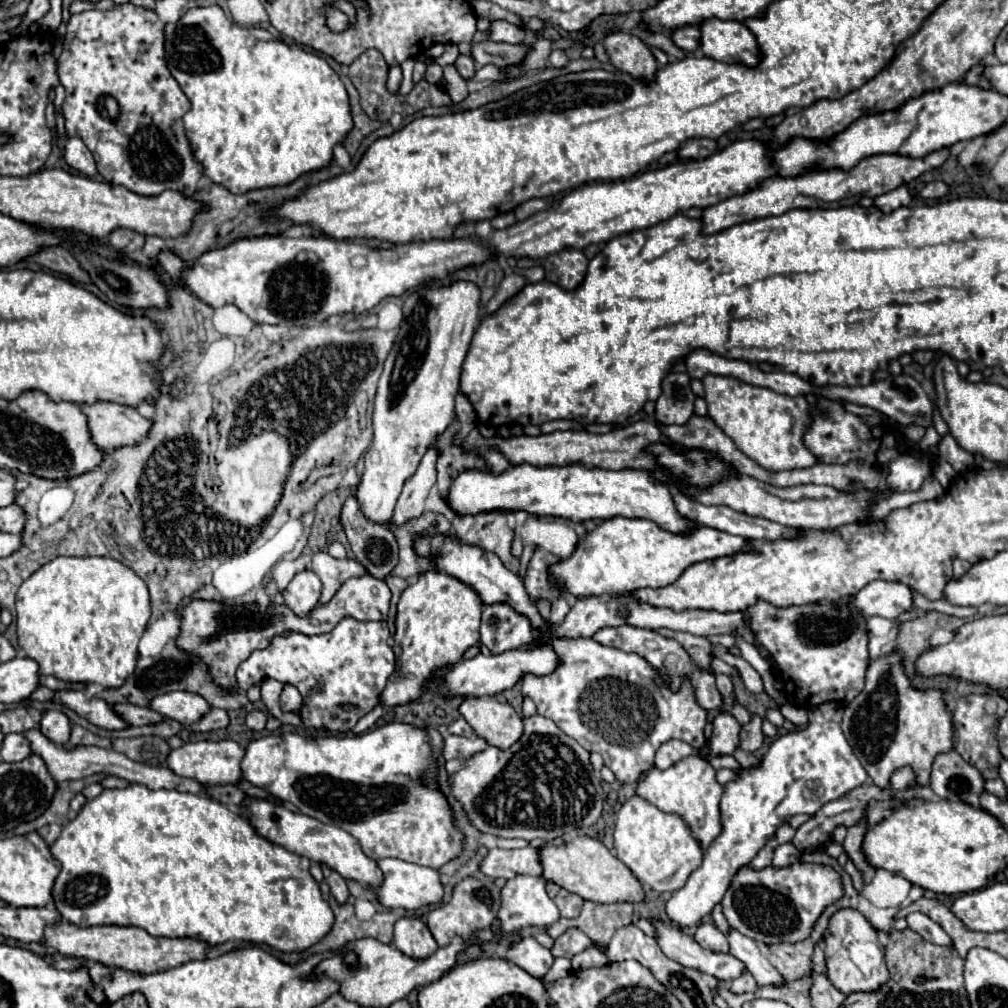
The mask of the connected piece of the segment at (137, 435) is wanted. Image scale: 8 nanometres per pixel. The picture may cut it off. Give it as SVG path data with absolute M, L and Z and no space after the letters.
M115 402L81 404L89 422L91 440L99 450L119 448L123 444L135 444L147 436L151 422L137 414L135 408Z

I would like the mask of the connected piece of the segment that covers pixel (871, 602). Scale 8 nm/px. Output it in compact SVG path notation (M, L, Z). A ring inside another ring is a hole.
M875 580L853 596L853 604L865 616L883 616L895 620L899 614L913 608L913 592L903 582Z

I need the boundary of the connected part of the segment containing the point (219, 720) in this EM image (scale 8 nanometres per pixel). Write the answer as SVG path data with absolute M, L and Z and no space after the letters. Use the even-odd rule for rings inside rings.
M211 708L199 722L195 722L191 726L185 726L185 728L193 730L193 732L211 732L211 730L225 728L225 710Z

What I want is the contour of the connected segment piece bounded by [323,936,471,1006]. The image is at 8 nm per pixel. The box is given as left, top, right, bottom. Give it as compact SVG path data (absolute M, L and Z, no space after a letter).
M455 936L449 946L439 948L423 960L411 958L397 950L393 944L383 944L379 940L355 940L351 948L359 952L359 972L355 972L355 976L347 976L347 972L343 972L343 960L339 960L339 956L323 960L323 972L327 972L327 976L335 976L335 980L343 980L343 988L339 992L347 1000L359 1002L361 1006L391 1006L393 1002L411 994L411 990L437 982L447 972L451 972L457 966L457 954L467 952L471 948L471 942Z

